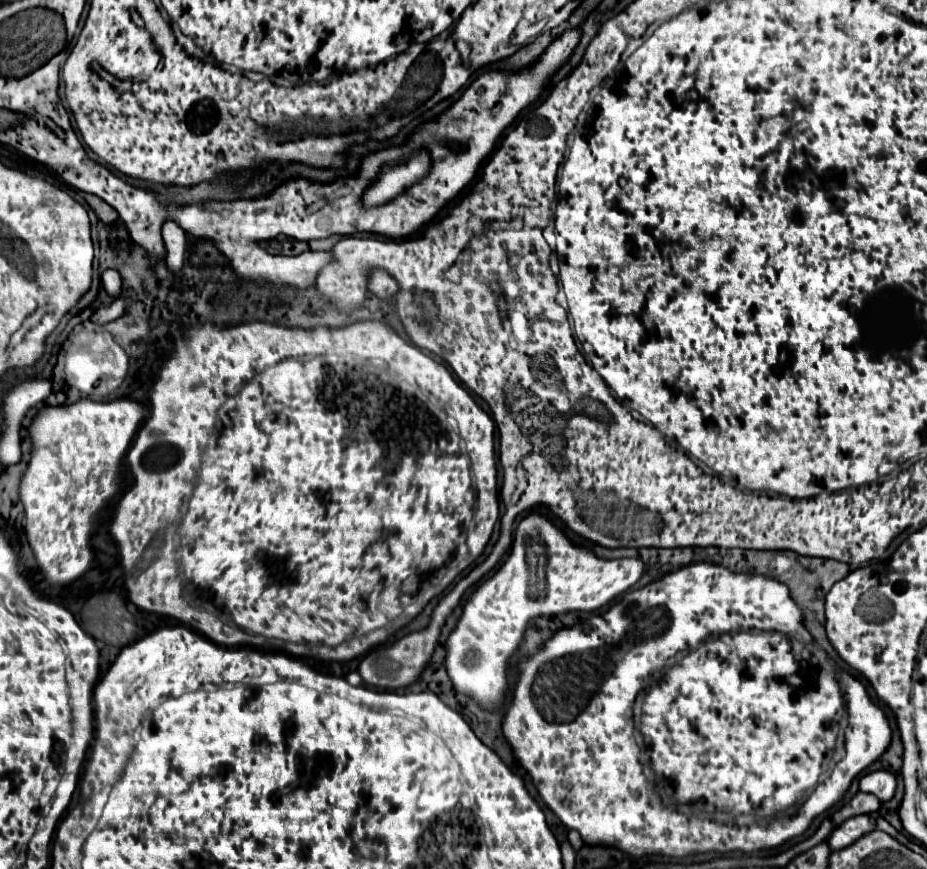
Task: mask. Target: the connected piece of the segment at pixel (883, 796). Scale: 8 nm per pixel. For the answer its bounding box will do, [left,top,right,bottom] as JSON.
[860,770,896,802]

